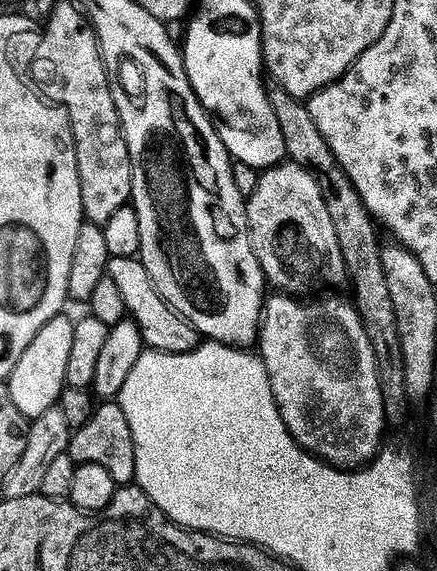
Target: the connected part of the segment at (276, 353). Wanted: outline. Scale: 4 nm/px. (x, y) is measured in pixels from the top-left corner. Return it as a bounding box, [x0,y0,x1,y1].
[260,294,388,470]

